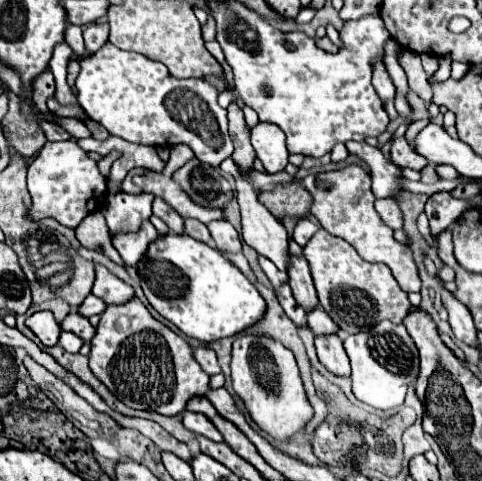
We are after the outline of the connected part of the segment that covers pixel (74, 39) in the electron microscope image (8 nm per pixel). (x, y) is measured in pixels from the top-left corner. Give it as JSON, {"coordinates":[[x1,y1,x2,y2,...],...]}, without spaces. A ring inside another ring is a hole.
{"coordinates":[[70,26,70,30,66,32,66,42,78,56,82,56,82,60,92,58,92,52,86,50,86,44,84,44,84,38,82,38,82,28]]}

